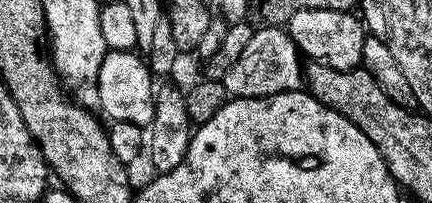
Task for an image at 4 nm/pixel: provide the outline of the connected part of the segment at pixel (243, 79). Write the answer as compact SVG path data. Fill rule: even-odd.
M259 26L249 38L249 46L222 78L228 97L244 100L261 98L282 92L297 92L305 84L305 64L299 47L282 27Z

